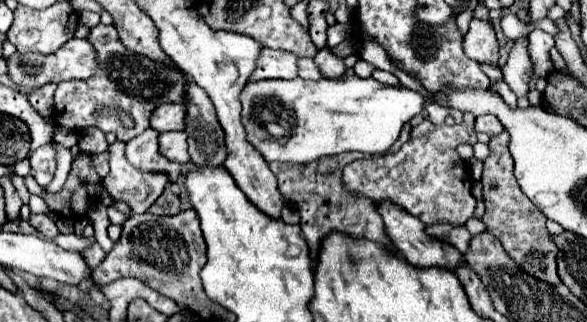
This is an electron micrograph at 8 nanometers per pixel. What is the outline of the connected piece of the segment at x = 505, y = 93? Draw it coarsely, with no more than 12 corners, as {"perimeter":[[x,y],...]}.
{"perimeter":[[503,77],[497,81],[497,93],[507,105],[517,105],[515,93],[509,89]]}

